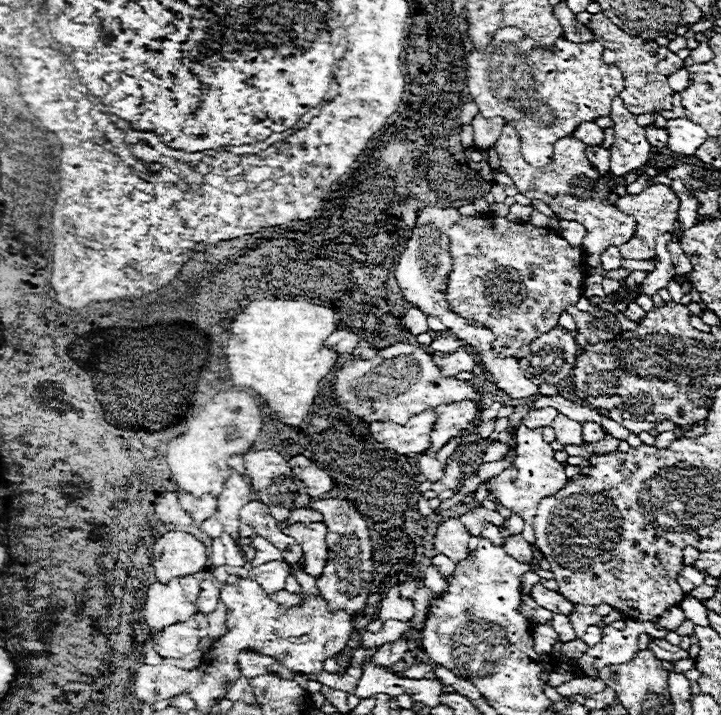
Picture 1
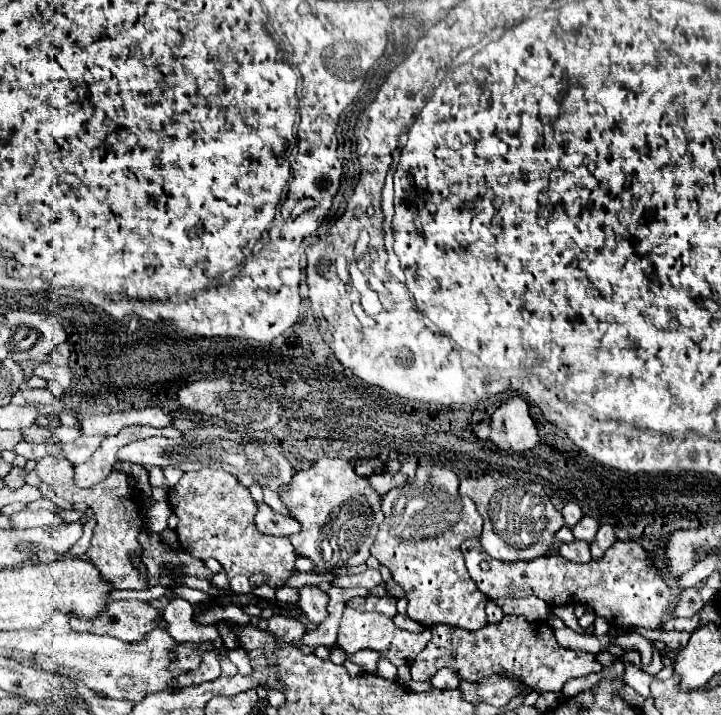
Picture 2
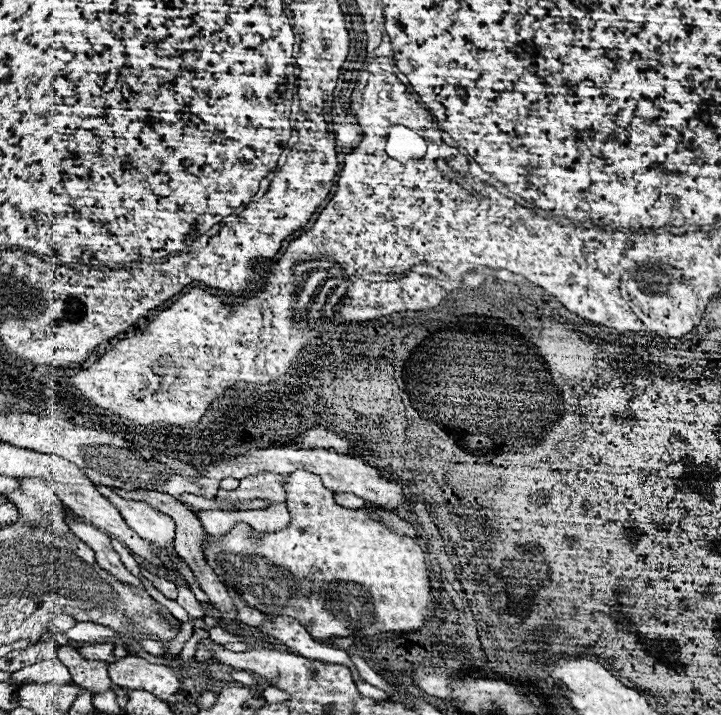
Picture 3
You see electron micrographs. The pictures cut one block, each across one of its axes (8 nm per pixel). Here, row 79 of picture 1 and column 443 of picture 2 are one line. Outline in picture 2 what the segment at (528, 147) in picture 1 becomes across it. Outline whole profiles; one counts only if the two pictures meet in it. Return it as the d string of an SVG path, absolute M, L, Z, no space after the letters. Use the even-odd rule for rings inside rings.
M420 466L416 468L416 480L406 486L392 488L386 496L382 496L382 512L384 522L376 534L376 540L370 548L370 554L392 572L392 578L404 588L408 600L408 616L424 626L432 624L452 624L464 630L478 630L486 624L484 606L488 596L484 596L476 582L470 578L462 554L460 544L470 536L478 536L482 532L482 516L478 514L474 502L470 498L460 496L458 478L452 470L440 466Z

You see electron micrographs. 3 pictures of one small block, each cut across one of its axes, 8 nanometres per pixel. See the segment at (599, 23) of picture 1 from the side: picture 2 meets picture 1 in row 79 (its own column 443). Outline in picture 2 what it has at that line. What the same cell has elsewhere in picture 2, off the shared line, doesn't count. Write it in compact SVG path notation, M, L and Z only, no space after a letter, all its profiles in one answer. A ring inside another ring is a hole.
M516 614L504 616L498 624L488 622L484 628L472 632L448 624L436 624L428 630L432 632L430 642L410 666L414 680L428 682L438 670L452 668L458 678L466 682L480 682L494 674L524 676L524 682L532 684L532 688L536 688L538 692L560 692L568 678L602 670L602 664L596 662L594 654L562 648L546 622L542 622L542 626L538 628L524 616Z

